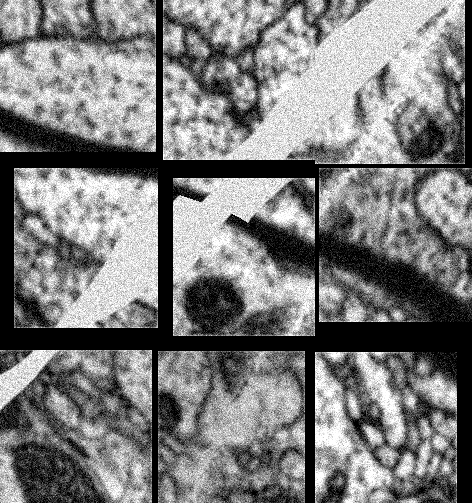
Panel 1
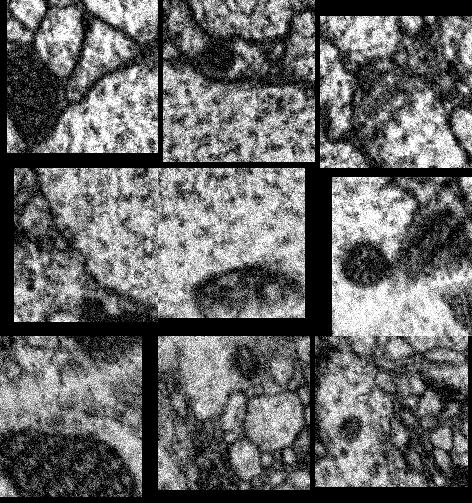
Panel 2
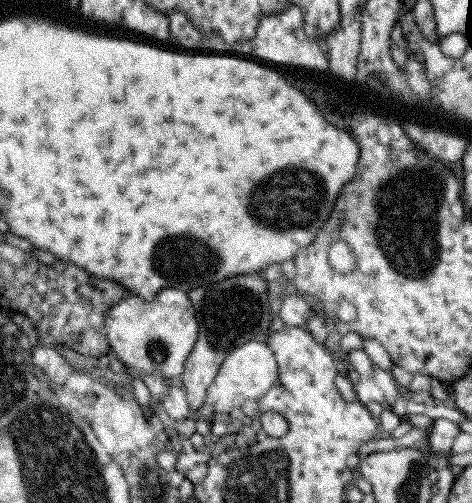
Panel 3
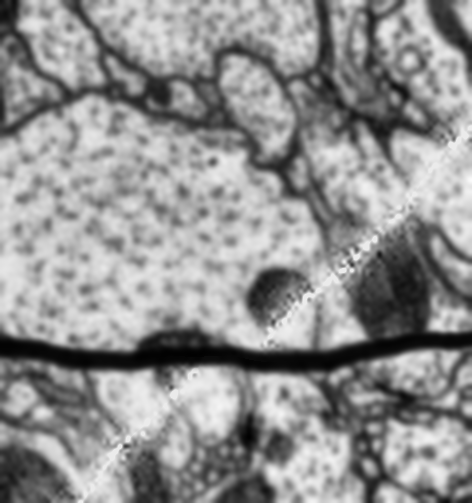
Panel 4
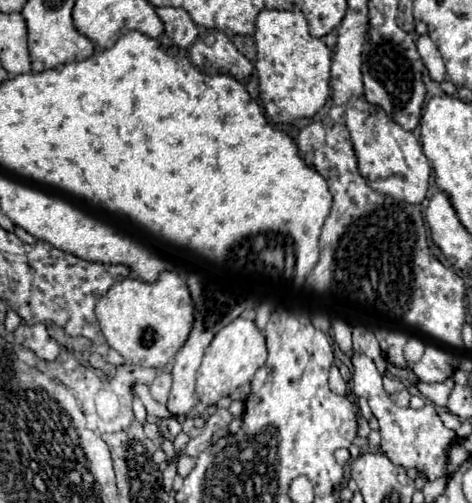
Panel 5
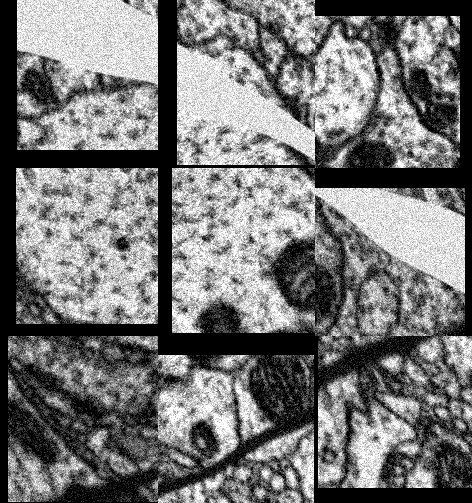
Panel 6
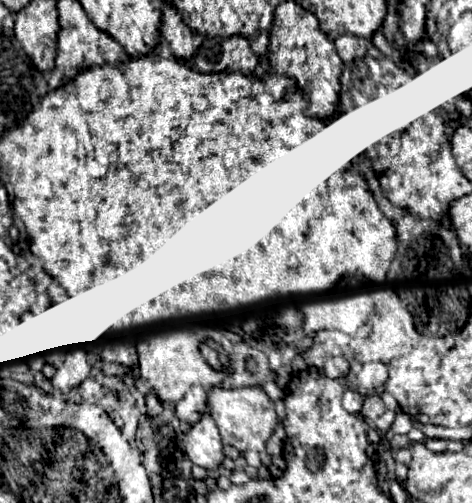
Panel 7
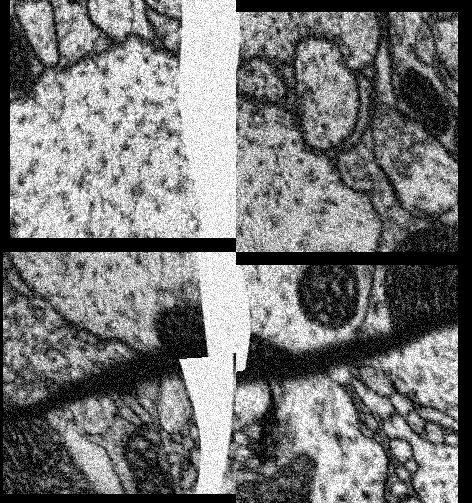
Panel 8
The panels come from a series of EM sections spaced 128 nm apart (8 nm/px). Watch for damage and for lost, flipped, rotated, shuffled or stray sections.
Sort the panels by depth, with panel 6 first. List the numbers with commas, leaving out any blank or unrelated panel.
6, 1, 3, 5, 8, 4, 7, 2

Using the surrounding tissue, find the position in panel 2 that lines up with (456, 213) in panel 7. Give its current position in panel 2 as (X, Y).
(471, 185)

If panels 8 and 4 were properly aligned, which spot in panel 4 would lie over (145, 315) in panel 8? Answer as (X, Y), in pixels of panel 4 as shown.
(119, 343)

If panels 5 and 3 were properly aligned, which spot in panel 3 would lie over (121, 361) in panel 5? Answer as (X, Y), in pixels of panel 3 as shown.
(134, 373)

